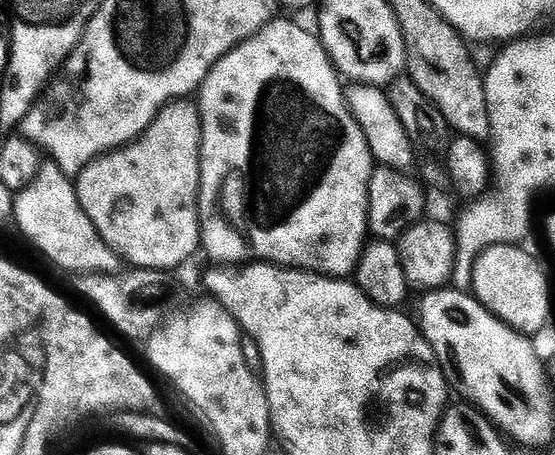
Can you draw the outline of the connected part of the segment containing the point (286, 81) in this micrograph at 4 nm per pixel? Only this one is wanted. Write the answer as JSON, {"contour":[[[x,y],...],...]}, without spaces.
{"contour":[[[273,20],[264,26],[255,34],[253,38],[246,39],[236,46],[228,54],[223,54],[220,59],[212,65],[211,72],[205,76],[204,82],[200,85],[198,91],[198,109],[200,111],[200,240],[202,243],[203,253],[208,253],[216,264],[244,264],[249,260],[263,260],[273,263],[277,266],[287,266],[289,268],[299,268],[302,270],[310,270],[317,274],[327,274],[333,278],[344,278],[351,275],[355,271],[356,265],[360,263],[360,253],[364,251],[366,239],[369,237],[368,229],[368,185],[372,179],[372,171],[374,169],[374,161],[371,150],[367,146],[366,136],[363,135],[362,128],[356,123],[354,116],[348,109],[345,101],[345,87],[340,87],[342,83],[341,75],[335,66],[332,65],[332,59],[328,57],[324,51],[324,46],[320,43],[319,37],[315,33],[312,34],[308,30],[303,30],[300,26],[295,26],[292,22],[279,22]]]}

